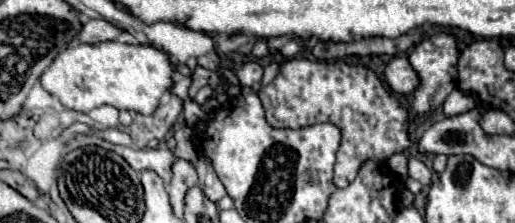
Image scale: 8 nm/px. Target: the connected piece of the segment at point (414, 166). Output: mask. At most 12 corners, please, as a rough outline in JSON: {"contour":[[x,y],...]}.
{"contour":[[409,156],[409,176],[423,186],[431,184],[431,170],[415,156]]}

